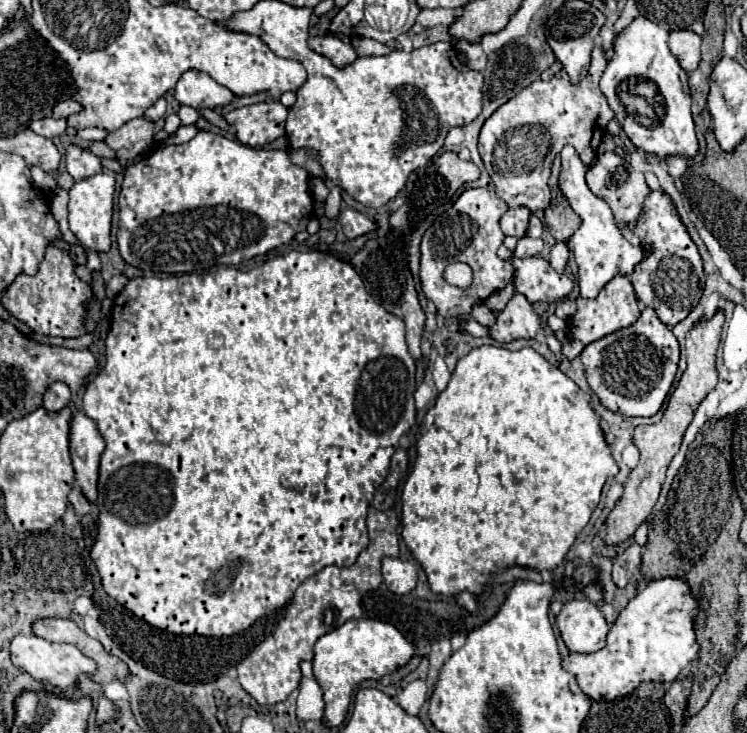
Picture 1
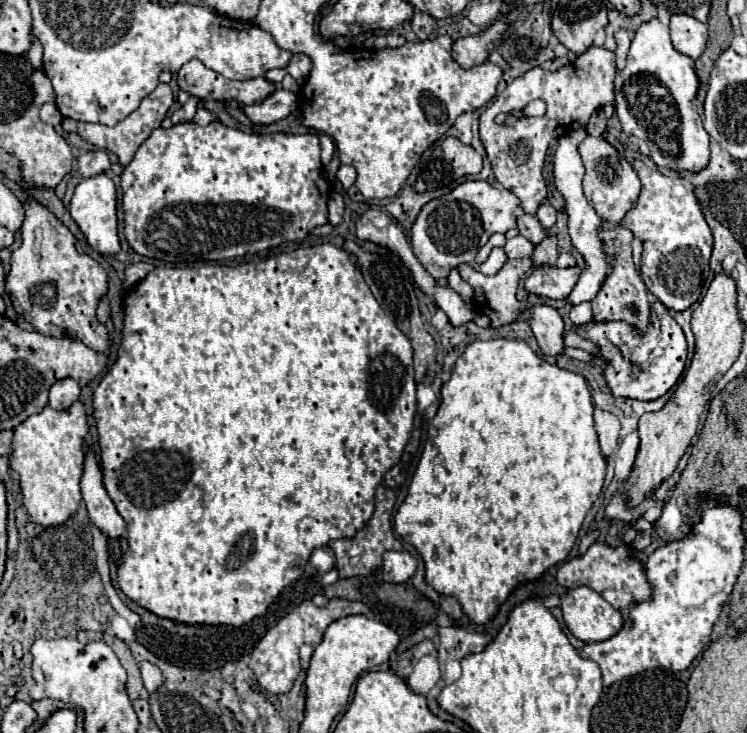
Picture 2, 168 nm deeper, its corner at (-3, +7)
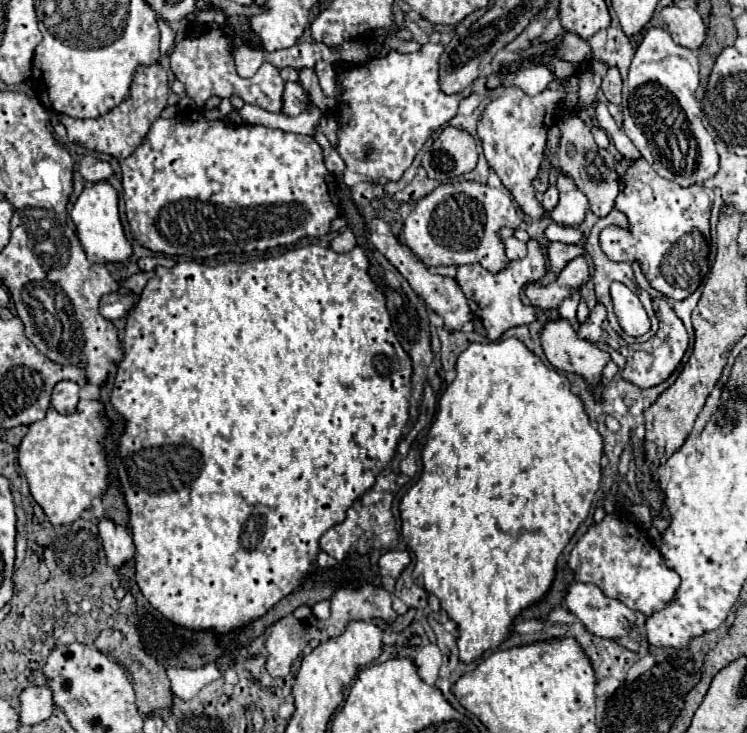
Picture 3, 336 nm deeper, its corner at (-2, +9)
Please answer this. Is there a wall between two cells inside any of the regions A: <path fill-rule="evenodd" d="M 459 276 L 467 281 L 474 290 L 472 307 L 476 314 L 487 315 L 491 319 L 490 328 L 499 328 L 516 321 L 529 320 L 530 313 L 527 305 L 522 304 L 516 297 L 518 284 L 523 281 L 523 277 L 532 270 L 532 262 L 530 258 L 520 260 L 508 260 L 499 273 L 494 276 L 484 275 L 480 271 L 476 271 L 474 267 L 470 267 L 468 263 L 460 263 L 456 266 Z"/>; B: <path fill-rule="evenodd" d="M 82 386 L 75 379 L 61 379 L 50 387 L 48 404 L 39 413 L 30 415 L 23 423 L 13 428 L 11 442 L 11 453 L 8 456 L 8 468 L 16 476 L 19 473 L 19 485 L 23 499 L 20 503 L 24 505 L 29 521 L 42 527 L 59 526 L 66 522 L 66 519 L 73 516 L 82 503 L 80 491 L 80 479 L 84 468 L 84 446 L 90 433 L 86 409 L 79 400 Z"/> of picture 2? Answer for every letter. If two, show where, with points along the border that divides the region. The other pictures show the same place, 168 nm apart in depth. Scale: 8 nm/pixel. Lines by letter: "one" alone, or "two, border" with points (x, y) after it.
A: one
B: two, border (78, 400), (61, 409), (53, 408), (48, 404)

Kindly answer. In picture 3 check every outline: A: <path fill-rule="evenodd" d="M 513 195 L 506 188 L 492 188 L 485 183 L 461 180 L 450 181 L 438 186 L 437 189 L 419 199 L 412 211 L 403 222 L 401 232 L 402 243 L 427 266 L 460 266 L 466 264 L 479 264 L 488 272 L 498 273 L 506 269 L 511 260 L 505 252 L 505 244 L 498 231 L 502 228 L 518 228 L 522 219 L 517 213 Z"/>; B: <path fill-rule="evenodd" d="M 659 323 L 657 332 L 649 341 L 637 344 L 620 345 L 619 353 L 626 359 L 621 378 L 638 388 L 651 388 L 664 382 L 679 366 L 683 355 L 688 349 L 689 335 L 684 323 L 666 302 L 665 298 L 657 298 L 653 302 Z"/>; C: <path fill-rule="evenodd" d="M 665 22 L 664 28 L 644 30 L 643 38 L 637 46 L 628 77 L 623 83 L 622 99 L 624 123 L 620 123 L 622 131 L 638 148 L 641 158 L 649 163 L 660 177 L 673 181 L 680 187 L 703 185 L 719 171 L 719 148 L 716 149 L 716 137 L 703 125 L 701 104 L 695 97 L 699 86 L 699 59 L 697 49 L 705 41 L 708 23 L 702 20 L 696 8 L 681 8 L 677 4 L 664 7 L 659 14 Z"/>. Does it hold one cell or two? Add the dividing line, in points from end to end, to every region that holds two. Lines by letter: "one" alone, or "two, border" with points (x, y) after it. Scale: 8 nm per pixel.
A: one
B: one
C: two, border (665, 26), (675, 42), (696, 50)

